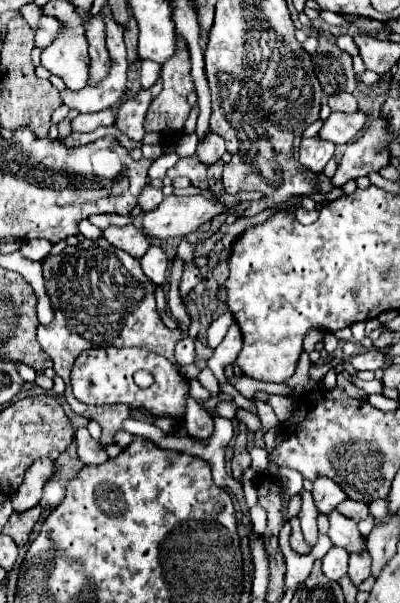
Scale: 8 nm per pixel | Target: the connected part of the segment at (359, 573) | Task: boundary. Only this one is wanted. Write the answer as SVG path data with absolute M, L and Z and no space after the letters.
M366 536L362 538L364 540L364 550L360 554L350 554L350 566L348 566L348 576L352 578L354 586L362 584L368 576L370 576L370 566L372 566L372 558L368 554L368 548L366 548Z

